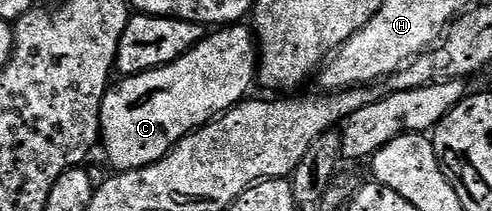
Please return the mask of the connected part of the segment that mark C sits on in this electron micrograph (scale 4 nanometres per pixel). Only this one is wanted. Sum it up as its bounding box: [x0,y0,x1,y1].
[99,23,257,173]

